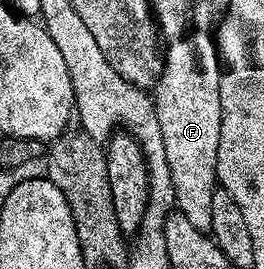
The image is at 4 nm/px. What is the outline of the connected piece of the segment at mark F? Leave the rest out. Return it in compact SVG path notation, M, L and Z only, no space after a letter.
M189 32L175 42L169 42L164 52L164 67L160 73L160 79L154 87L154 101L158 112L158 124L162 127L162 141L166 147L166 161L170 163L170 180L174 180L174 196L176 197L175 209L183 212L186 220L194 224L196 230L205 232L212 229L212 205L214 204L214 192L218 189L216 181L216 165L218 164L218 136L222 132L222 100L220 99L220 71L222 63L218 53L218 47L213 35L208 32Z

